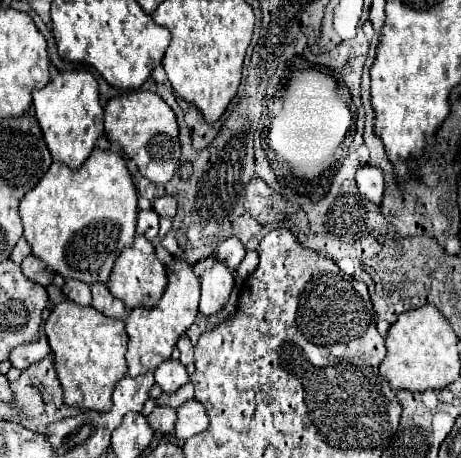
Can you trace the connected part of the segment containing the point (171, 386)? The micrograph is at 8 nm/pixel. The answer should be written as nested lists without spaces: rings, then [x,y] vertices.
[[[168,359],[162,365],[158,365],[154,377],[164,393],[174,393],[178,387],[182,387],[190,381],[190,375],[186,373],[184,365],[174,359]]]

